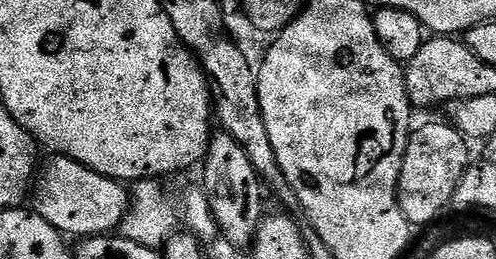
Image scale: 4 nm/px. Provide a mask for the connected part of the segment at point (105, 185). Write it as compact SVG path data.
M51 155L48 160L32 188L32 208L36 214L63 235L74 234L77 238L105 235L121 225L129 209L129 193L121 183L62 155Z

